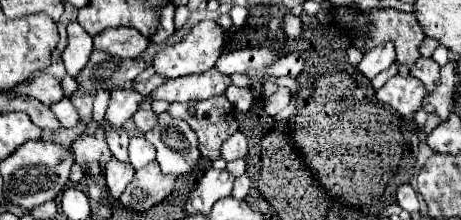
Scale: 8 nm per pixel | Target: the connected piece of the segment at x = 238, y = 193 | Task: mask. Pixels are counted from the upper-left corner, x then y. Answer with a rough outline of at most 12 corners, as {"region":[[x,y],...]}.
{"region":[[246,173],[235,178],[232,196],[245,199],[252,182]]}

